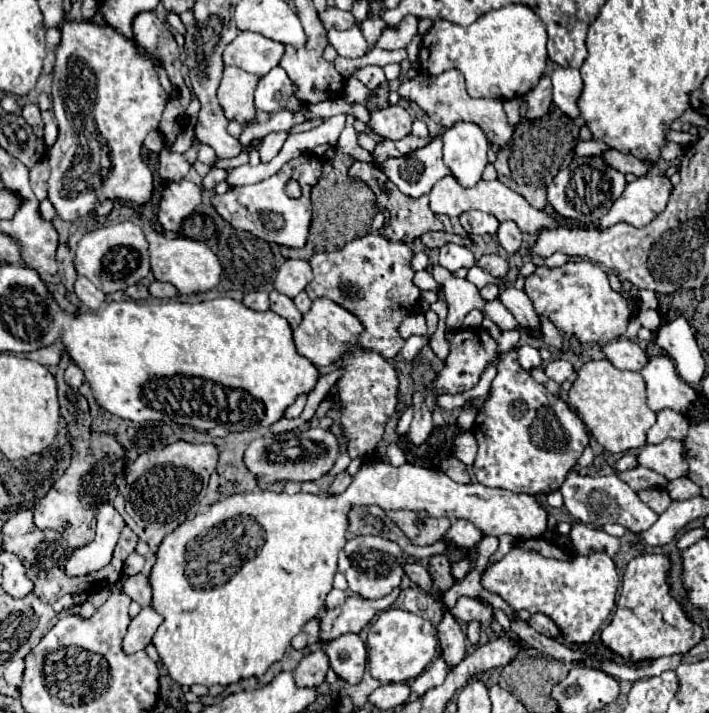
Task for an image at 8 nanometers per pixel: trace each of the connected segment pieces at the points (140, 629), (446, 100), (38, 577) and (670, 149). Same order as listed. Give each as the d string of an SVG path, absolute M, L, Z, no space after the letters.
M152 606L142 608L140 614L128 626L128 632L124 636L124 652L134 654L134 652L144 650L150 644L154 632L162 620L164 618L160 618L160 614L156 614L156 610L152 610Z
M448 70L448 72L442 72L440 76L432 78L430 74L424 74L420 72L416 78L400 84L398 88L398 94L402 98L408 98L412 102L416 102L434 122L442 124L444 128L450 128L452 124L460 122L460 120L466 120L466 122L474 122L478 124L488 140L492 144L498 144L500 148L504 148L508 144L508 140L512 138L512 132L514 128L508 124L506 120L506 114L504 114L504 108L502 108L502 102L496 100L496 98L470 98L466 94L466 86L464 86L464 78L458 70Z
M20 510L18 514L14 514L4 524L2 534L4 534L4 550L16 552L22 558L28 576L34 580L34 594L38 594L40 600L44 600L48 604L56 602L60 596L64 596L68 592L78 592L78 590L92 592L102 584L106 584L106 586L116 584L120 580L120 576L122 576L122 564L124 564L126 556L138 544L138 536L126 526L122 530L122 534L120 534L120 542L118 542L118 546L114 550L114 558L112 558L112 562L108 566L104 566L102 570L92 572L92 574L84 574L84 578L68 578L68 574L64 572L64 562L72 556L74 550L68 546L68 542L64 542L64 536L60 532L56 532L56 530L40 530L32 522L32 510Z
M668 141L661 150L661 158L672 161L684 155L684 146L672 141Z

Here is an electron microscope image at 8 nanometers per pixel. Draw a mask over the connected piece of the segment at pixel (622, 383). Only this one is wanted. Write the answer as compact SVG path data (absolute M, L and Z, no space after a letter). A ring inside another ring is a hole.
M590 360L578 370L578 378L574 380L568 392L568 404L578 410L586 428L592 436L608 450L608 452L626 452L632 448L642 448L646 444L646 432L656 422L656 412L652 412L646 404L646 386L638 372L632 370L618 370L608 360Z

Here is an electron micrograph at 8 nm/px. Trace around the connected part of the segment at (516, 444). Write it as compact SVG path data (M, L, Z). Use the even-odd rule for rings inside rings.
M508 350L500 356L498 374L490 386L488 400L478 410L474 436L478 440L478 456L474 460L474 474L480 484L490 488L504 488L514 494L550 494L558 490L564 482L564 476L574 468L578 458L582 456L584 446L588 444L588 434L584 432L584 424L580 416L570 410L570 406L550 394L542 384L538 384L520 364L516 358L516 350Z

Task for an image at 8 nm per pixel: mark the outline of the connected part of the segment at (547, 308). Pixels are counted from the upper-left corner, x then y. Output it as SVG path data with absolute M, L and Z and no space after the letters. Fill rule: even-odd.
M570 260L568 264L564 264L560 268L538 266L536 272L526 278L524 290L530 296L536 312L542 316L548 316L564 340L568 340L570 334L574 334L580 342L610 342L610 340L622 336L626 332L630 316L634 314L632 302L636 302L639 298L639 289L628 281L622 282L622 292L614 292L608 284L606 272L598 264L588 262L588 260Z

